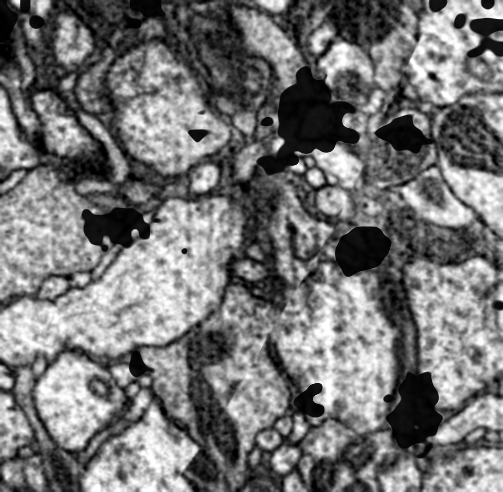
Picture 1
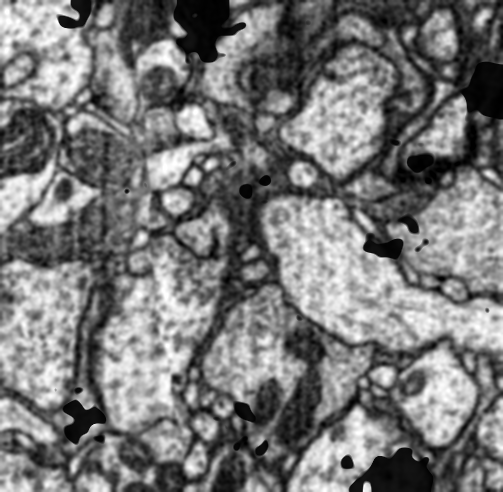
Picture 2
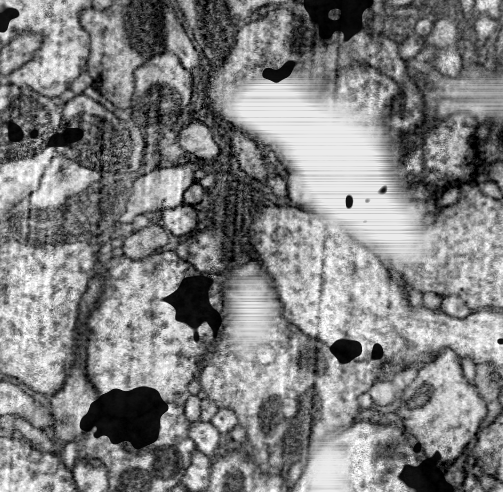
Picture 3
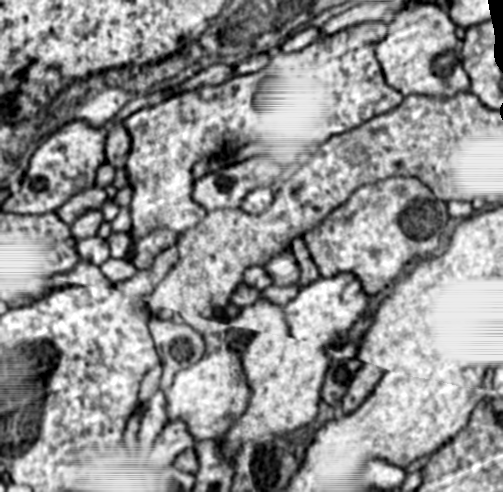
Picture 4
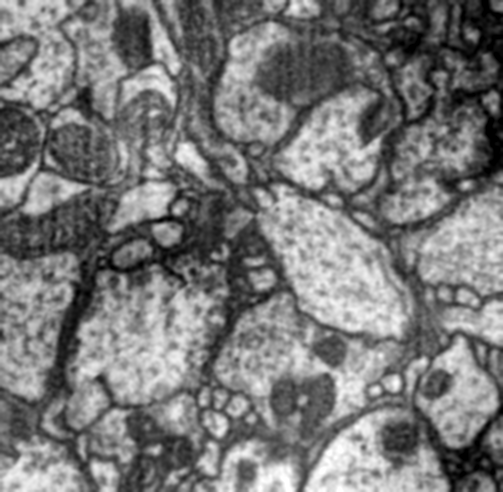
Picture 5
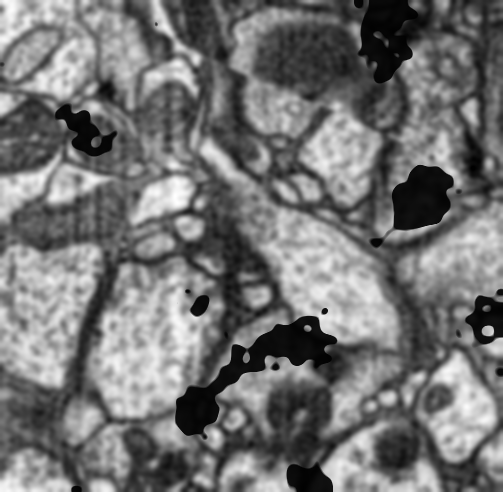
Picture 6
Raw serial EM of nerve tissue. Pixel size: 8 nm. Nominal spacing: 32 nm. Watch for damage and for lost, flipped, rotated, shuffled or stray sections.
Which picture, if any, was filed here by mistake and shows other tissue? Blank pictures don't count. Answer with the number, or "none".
4

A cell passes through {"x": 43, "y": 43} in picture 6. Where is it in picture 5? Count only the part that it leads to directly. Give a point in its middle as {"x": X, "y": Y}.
{"x": 8, "y": 61}

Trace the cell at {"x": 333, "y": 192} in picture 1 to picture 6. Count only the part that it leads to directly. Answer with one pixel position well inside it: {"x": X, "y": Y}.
{"x": 192, "y": 228}

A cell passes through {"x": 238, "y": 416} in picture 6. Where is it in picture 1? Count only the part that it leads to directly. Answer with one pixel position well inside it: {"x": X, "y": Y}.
{"x": 269, "y": 440}

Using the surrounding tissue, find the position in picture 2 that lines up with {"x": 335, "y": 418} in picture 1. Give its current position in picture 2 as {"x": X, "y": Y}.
{"x": 161, "y": 419}

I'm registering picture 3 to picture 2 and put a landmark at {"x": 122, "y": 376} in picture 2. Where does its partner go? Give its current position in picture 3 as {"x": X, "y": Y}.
{"x": 120, "y": 360}

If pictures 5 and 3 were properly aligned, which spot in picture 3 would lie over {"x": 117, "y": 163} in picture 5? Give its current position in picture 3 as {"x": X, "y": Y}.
{"x": 130, "y": 152}

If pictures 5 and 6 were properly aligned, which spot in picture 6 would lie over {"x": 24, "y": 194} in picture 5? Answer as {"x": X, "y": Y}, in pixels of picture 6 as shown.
{"x": 47, "y": 186}

